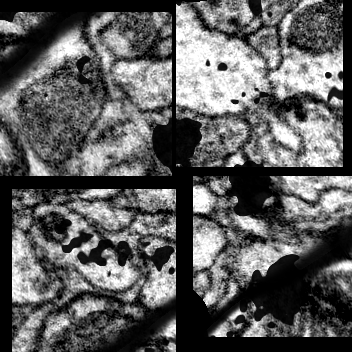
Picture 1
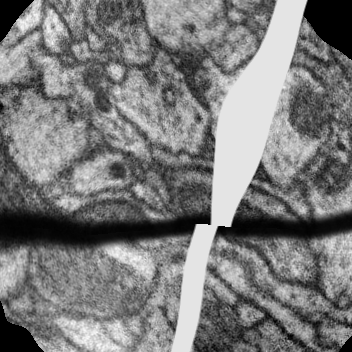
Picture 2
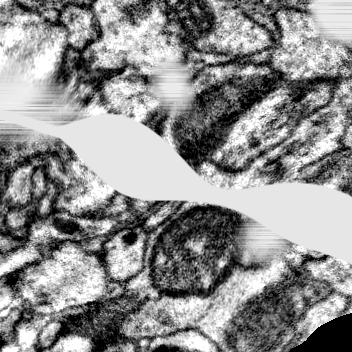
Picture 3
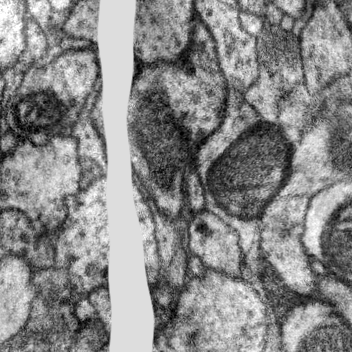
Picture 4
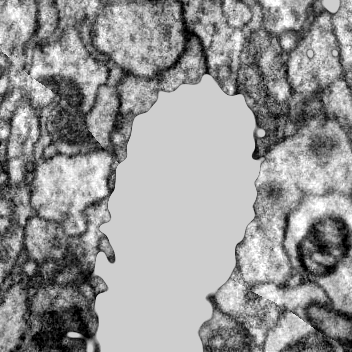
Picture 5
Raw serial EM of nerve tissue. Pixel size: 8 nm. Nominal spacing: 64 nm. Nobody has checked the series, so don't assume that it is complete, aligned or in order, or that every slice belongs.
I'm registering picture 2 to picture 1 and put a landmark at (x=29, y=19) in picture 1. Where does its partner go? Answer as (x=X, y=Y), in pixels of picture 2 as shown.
(x=185, y=199)

